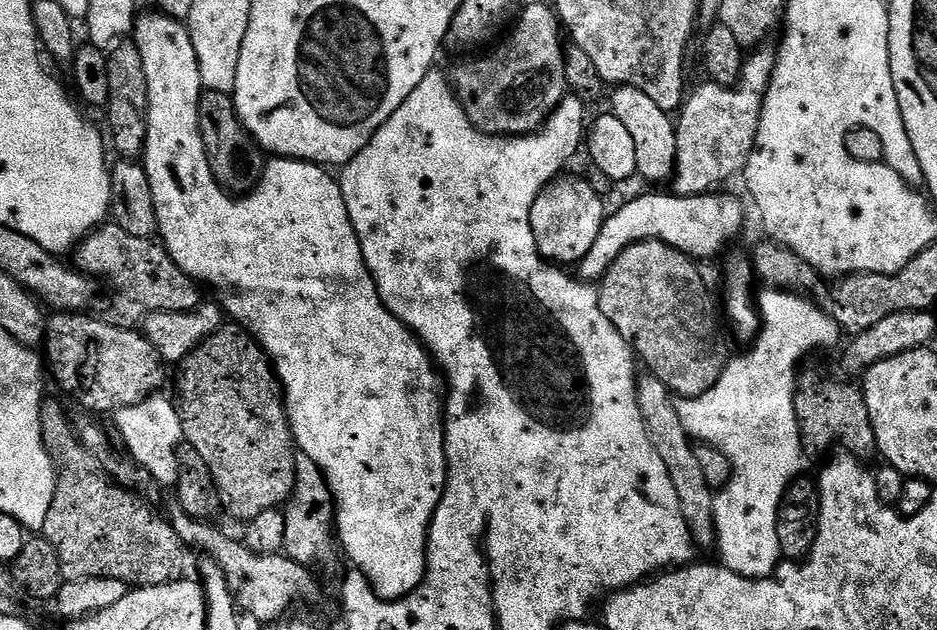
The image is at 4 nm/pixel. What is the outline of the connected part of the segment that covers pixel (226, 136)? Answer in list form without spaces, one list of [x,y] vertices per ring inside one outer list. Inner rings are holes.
[[[201,91],[198,102],[198,126],[210,162],[210,170],[225,192],[247,194],[264,176],[266,156],[256,139],[246,130],[238,118],[236,101],[226,92]]]

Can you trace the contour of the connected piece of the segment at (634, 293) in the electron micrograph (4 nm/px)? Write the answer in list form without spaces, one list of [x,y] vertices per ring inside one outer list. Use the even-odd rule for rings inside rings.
[[[640,241],[622,250],[621,256],[598,284],[602,314],[610,318],[614,330],[626,338],[651,375],[657,376],[677,397],[686,399],[706,394],[718,382],[730,359],[728,340],[720,329],[721,309],[720,312],[716,309],[716,296],[702,282],[696,263],[691,256],[679,252],[666,242]]]

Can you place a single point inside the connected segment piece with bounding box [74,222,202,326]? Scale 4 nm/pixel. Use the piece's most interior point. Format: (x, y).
(145, 280)

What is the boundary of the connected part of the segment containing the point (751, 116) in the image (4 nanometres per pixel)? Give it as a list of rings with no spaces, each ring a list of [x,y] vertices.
[[[760,46],[755,49],[744,61],[744,73],[740,81],[731,86],[726,84],[713,84],[704,82],[696,93],[685,99],[678,112],[676,126],[676,170],[672,174],[670,188],[678,196],[698,196],[715,193],[720,188],[719,184],[727,182],[731,176],[739,177],[744,167],[748,164],[750,154],[756,145],[758,122],[762,118],[764,95],[772,81],[776,69],[777,53]]]

